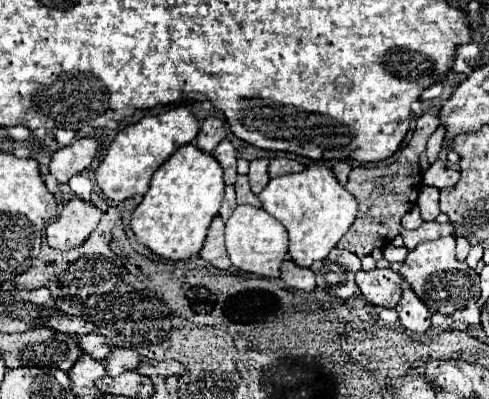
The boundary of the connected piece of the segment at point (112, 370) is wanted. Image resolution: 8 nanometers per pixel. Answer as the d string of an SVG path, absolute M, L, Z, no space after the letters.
M116 347L110 353L110 357L106 357L106 361L104 361L106 373L110 377L116 377L124 371L132 371L132 369L136 369L138 363L140 363L140 355L134 349L122 349L122 347Z

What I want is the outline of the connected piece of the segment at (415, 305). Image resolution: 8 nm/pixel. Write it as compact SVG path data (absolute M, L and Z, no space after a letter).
M404 283L402 299L398 303L398 319L404 329L414 333L426 333L430 329L430 313L426 305L414 295L408 283Z

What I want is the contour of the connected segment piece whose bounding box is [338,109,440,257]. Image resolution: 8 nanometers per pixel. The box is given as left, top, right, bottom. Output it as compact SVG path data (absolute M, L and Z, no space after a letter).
M430 109L422 117L416 119L416 129L412 133L412 139L408 141L406 149L398 151L390 163L382 163L376 167L354 167L350 171L346 191L354 195L358 201L358 217L346 231L346 235L340 239L338 249L346 249L356 253L358 257L370 255L376 247L386 247L394 237L404 235L404 227L400 225L400 219L404 213L408 213L416 205L416 197L422 189L422 171L418 165L418 157L426 151L426 143L430 135L438 129L438 109Z

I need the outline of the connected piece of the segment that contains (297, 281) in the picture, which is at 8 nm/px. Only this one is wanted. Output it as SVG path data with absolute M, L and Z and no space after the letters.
M294 261L282 263L280 279L288 285L288 289L298 289L298 291L314 291L316 289L314 273L310 269L298 267Z

